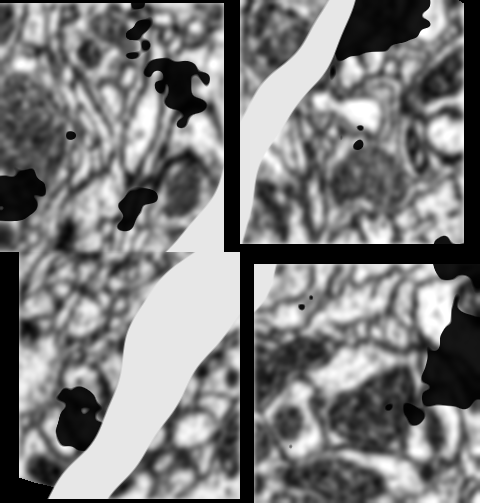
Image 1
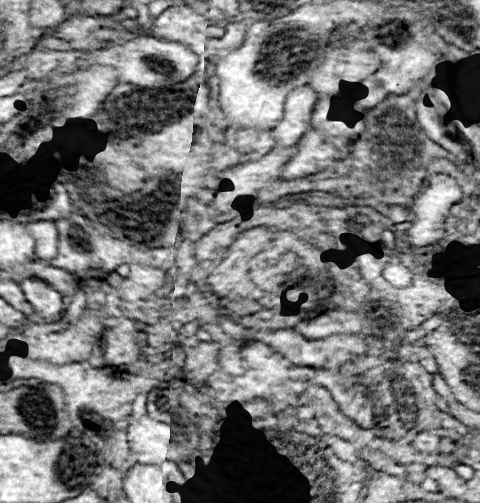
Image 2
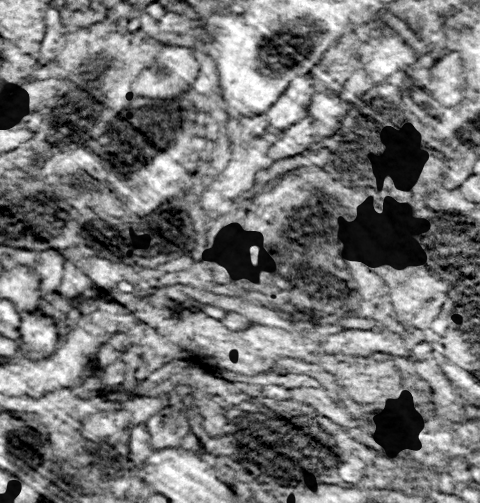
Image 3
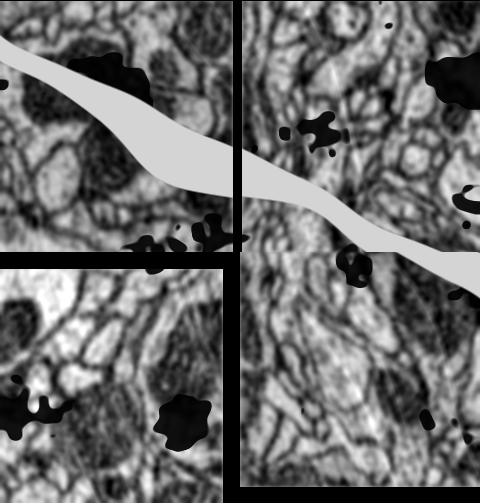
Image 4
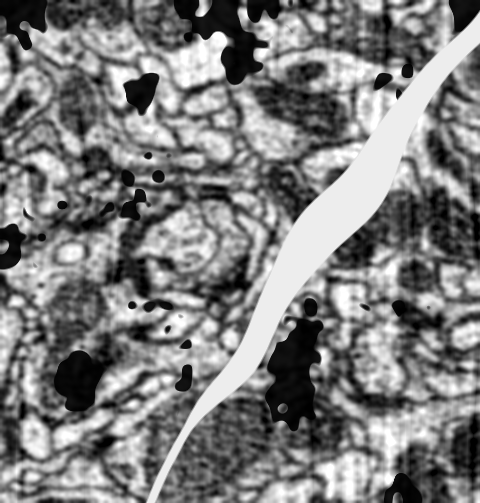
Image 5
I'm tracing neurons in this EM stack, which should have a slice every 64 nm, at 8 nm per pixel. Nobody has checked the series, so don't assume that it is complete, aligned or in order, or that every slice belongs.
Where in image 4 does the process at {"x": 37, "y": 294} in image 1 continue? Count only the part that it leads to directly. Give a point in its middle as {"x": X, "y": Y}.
{"x": 373, "y": 106}

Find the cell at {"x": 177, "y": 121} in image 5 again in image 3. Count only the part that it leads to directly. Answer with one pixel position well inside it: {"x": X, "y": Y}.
{"x": 238, "y": 175}

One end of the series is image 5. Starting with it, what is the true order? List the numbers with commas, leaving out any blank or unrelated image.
5, 2, 1, 3, 4

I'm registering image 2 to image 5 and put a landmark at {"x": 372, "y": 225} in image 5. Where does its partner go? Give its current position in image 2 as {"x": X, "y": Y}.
{"x": 119, "y": 194}

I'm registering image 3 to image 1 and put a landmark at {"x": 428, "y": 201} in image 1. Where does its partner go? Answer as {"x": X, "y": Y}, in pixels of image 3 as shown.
{"x": 387, "y": 68}

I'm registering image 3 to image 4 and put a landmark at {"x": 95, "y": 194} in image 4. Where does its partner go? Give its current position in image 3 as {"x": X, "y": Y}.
{"x": 180, "y": 113}

